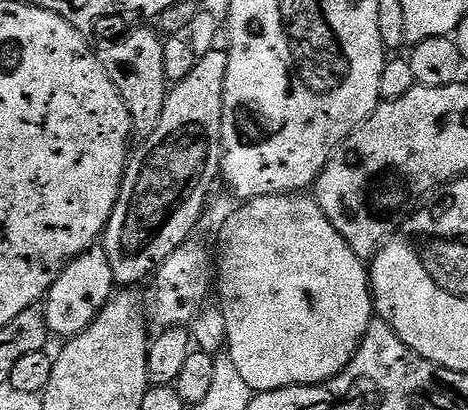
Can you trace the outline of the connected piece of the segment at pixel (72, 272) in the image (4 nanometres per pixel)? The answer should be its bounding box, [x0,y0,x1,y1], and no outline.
[41,243,116,339]

